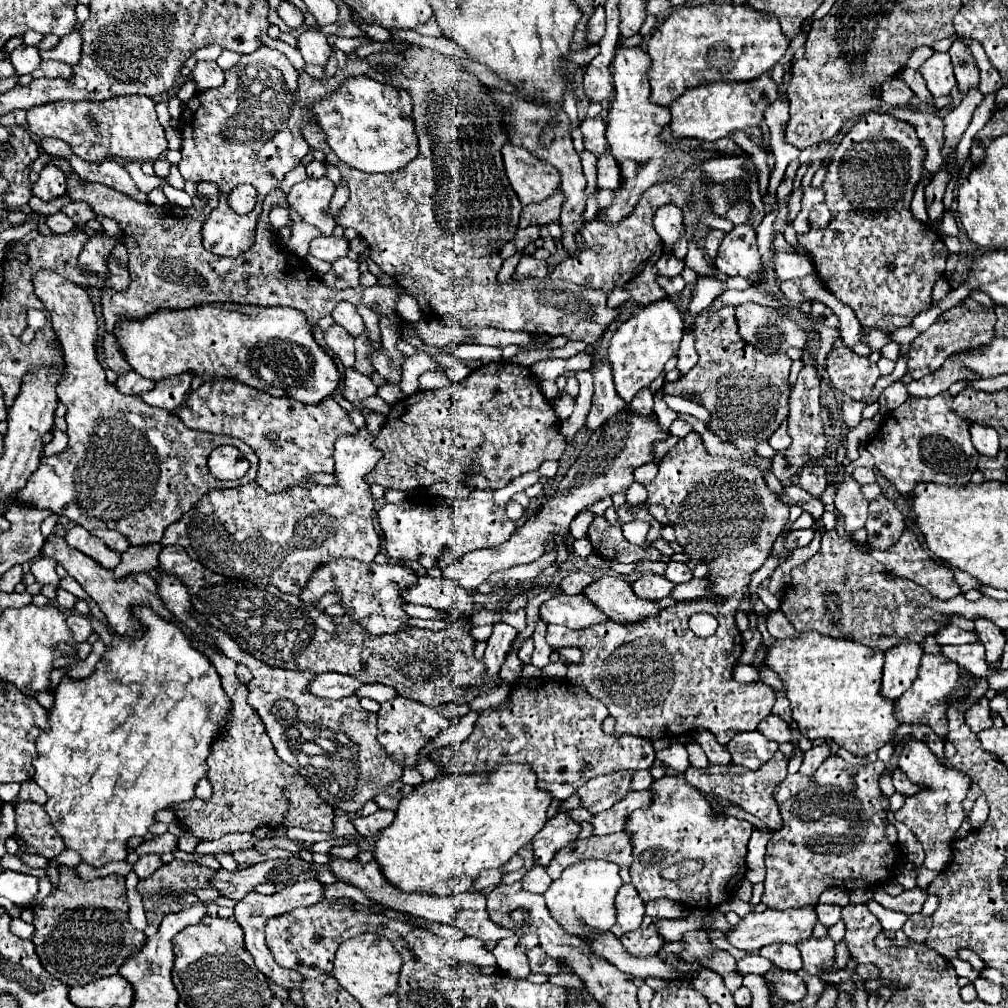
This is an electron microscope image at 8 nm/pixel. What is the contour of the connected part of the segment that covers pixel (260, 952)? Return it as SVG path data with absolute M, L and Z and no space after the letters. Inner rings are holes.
M306 879L306 881L298 881L298 883L282 889L282 891L278 891L278 893L270 895L270 897L258 895L258 893L248 893L248 895L234 907L234 919L236 919L236 921L240 923L240 927L244 929L246 949L248 949L250 955L254 957L256 967L258 967L266 977L270 977L274 983L282 985L284 989L298 989L298 985L302 983L302 975L300 975L300 973L294 973L294 971L290 971L290 969L284 969L284 967L280 967L280 965L274 963L274 959L272 959L272 955L268 953L268 947L266 947L266 943L264 943L264 927L266 927L266 921L268 921L270 917L278 917L278 915L282 915L282 913L290 913L290 911L294 911L294 909L298 909L298 907L316 905L316 901L322 901L322 889L324 889L324 885L318 883L316 879Z

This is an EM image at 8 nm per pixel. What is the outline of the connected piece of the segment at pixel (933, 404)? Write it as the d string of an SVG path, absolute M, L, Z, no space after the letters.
M942 391L934 397L908 397L900 407L890 411L882 425L878 427L874 439L866 445L866 449L876 459L876 469L900 491L910 493L918 483L940 483L948 487L968 485L972 473L978 469L978 451L970 441L970 421L966 417L958 417L950 405L954 397L948 391Z

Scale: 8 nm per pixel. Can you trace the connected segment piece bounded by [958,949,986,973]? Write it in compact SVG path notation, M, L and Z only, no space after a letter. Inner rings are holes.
M960 949L960 951L958 951L958 957L960 957L962 961L968 961L978 973L982 973L982 971L986 969L986 963L984 963L974 951L970 951L970 949Z

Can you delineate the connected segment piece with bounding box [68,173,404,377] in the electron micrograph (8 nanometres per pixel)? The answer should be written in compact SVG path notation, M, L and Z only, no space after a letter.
M76 173L70 175L68 179L68 195L72 197L72 201L86 201L92 211L96 215L106 215L110 219L114 219L122 231L122 237L118 243L126 245L128 249L128 255L130 255L130 275L132 275L132 281L130 281L130 287L126 291L114 291L114 289L108 289L104 287L102 289L102 315L104 315L104 321L106 321L106 335L102 339L102 349L104 349L104 355L106 355L106 365L108 369L112 369L118 377L120 375L126 375L126 371L130 371L130 365L126 363L124 359L124 353L120 351L118 343L116 343L116 337L112 333L112 327L116 323L118 317L148 317L150 313L154 313L156 309L186 309L186 307L196 307L196 305L202 305L202 303L218 303L218 301L232 301L232 303L246 303L246 305L260 305L260 307L292 307L292 309L298 309L306 315L308 323L312 327L316 327L316 323L324 317L324 315L330 315L332 309L340 303L340 301L348 301L352 305L368 305L374 313L378 315L384 315L388 317L398 331L404 331L404 321L400 319L398 311L396 311L396 301L398 301L398 287L388 287L388 285L374 285L374 287L356 287L356 289L330 289L328 285L324 285L318 275L310 269L307 264L302 264L302 260L296 258L296 255L286 251L286 247L280 243L278 239L278 233L276 229L272 229L270 221L268 221L268 213L272 211L274 205L286 205L286 199L284 199L284 193L282 189L274 189L272 193L266 195L264 199L264 211L260 215L260 223L258 223L258 229L256 229L256 243L250 247L250 251L238 255L238 257L218 257L210 251L206 251L202 247L202 225L204 225L204 219L206 215L216 207L218 203L218 187L214 183L198 183L196 187L196 193L206 197L206 203L202 209L184 209L184 207L178 207L178 205L152 205L152 203L140 203L140 201L134 201L132 197L112 189L112 187L106 187L106 185L96 185L96 183L84 183Z

